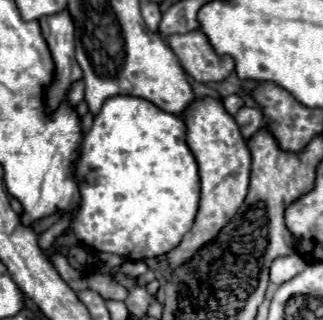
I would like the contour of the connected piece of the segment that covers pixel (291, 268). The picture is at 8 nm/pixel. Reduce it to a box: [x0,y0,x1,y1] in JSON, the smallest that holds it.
[270,255,300,285]

